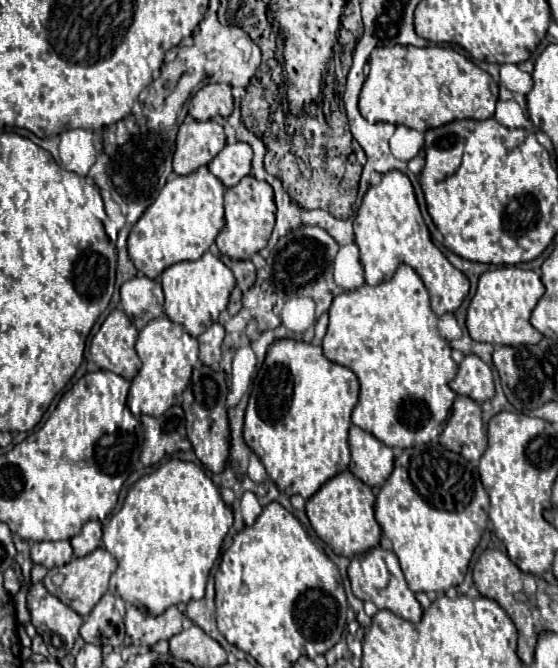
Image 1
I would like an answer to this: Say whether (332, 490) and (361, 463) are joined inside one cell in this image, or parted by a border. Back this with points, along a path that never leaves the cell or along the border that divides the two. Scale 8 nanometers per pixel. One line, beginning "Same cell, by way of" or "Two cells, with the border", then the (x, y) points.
Two cells, with the border (349, 470), (354, 476), (362, 480), (366, 486), (376, 490)

